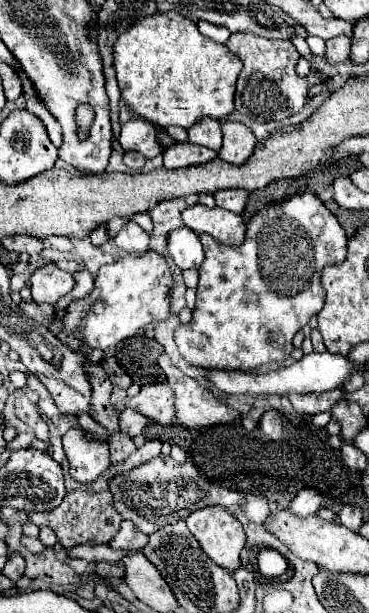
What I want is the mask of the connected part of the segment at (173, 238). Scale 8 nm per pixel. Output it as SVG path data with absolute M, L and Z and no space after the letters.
M189 227L173 229L169 233L167 251L179 269L193 269L203 261L203 247L199 237Z

